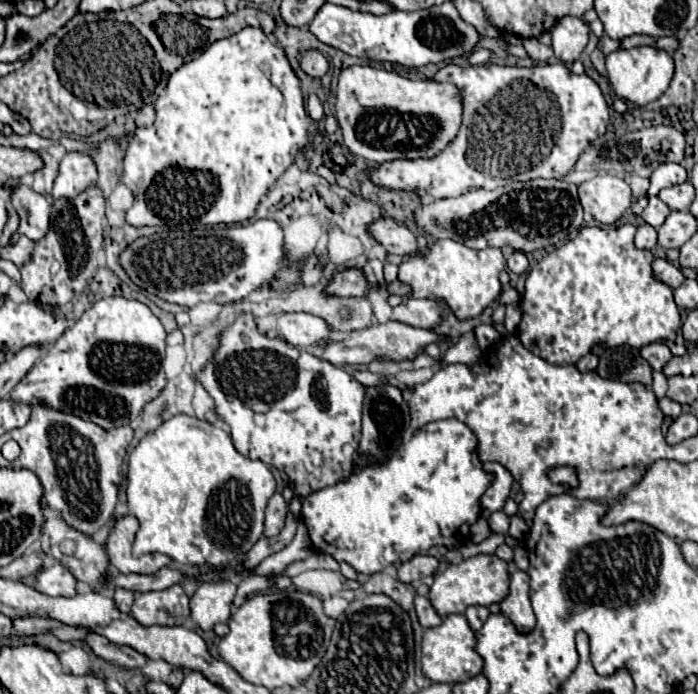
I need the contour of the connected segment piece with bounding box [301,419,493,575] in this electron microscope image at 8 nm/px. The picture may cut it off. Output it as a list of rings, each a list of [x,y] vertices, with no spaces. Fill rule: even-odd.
[[[457,419],[433,421],[421,427],[409,443],[403,443],[389,461],[359,467],[355,461],[353,475],[321,491],[313,491],[303,499],[301,519],[305,519],[311,543],[317,551],[333,555],[337,561],[345,561],[355,571],[373,575],[383,565],[397,565],[409,555],[423,555],[431,547],[445,545],[453,547],[469,539],[469,529],[481,513],[479,497],[485,493],[493,477],[483,471],[483,463],[475,455],[477,437]]]

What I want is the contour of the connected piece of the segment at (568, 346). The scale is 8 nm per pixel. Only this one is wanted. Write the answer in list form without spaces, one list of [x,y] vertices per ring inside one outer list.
[[[631,223],[625,225],[611,225],[611,227],[581,227],[579,233],[567,241],[565,245],[557,247],[555,251],[547,253],[527,275],[525,279],[525,293],[521,297],[521,311],[523,311],[523,319],[517,325],[517,339],[523,343],[525,349],[529,349],[531,353],[539,355],[541,359],[545,359],[551,365],[575,365],[577,359],[581,359],[583,355],[587,355],[591,351],[593,345],[603,343],[605,347],[621,347],[621,345],[629,345],[629,347],[643,347],[655,341],[669,341],[675,339],[679,327],[681,327],[681,317],[679,317],[679,309],[673,303],[673,291],[669,287],[665,287],[665,283],[657,283],[657,279],[653,279],[653,271],[651,271],[651,263],[653,263],[653,255],[647,249],[637,249],[634,245],[635,227]]]

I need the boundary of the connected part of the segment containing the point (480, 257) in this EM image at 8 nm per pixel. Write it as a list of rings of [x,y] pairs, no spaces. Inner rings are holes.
[[[441,239],[435,241],[425,253],[417,251],[407,255],[397,273],[397,281],[411,287],[413,297],[427,297],[437,303],[447,303],[453,315],[461,321],[479,317],[501,293],[499,273],[505,269],[505,257],[501,249],[489,247],[483,251],[475,251],[465,247],[463,243]]]

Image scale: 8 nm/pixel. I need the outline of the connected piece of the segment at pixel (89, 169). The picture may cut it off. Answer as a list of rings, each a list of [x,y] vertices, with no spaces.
[[[67,153],[61,159],[59,175],[55,179],[51,197],[53,199],[73,199],[87,187],[97,181],[97,169],[93,167],[93,159],[81,153]]]

